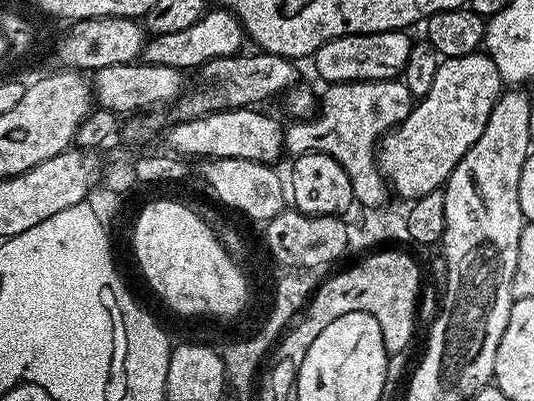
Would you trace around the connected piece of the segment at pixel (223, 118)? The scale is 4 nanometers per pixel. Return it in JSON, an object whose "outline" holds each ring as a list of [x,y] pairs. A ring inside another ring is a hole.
{"outline":[[[259,108],[218,110],[200,118],[184,118],[167,134],[168,151],[179,156],[193,154],[198,160],[236,158],[254,162],[278,163],[279,153],[284,153],[284,123],[262,114]]]}

